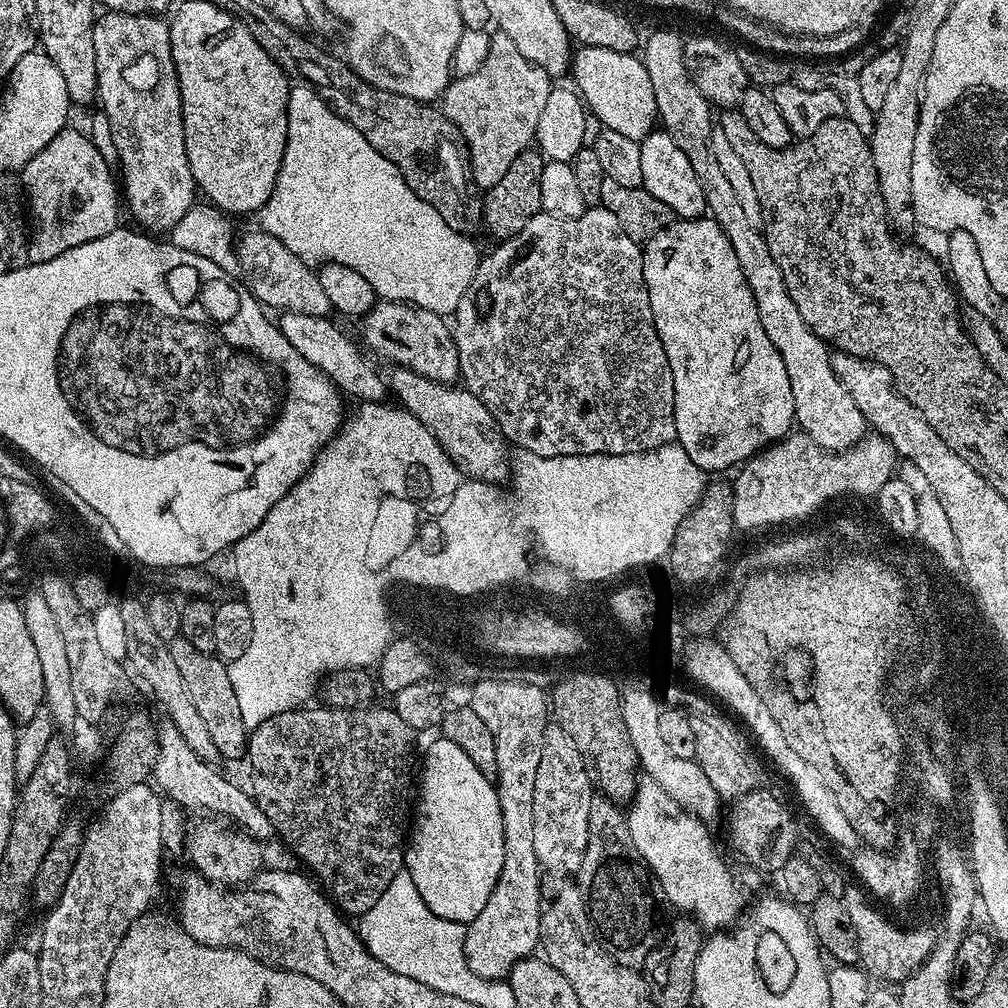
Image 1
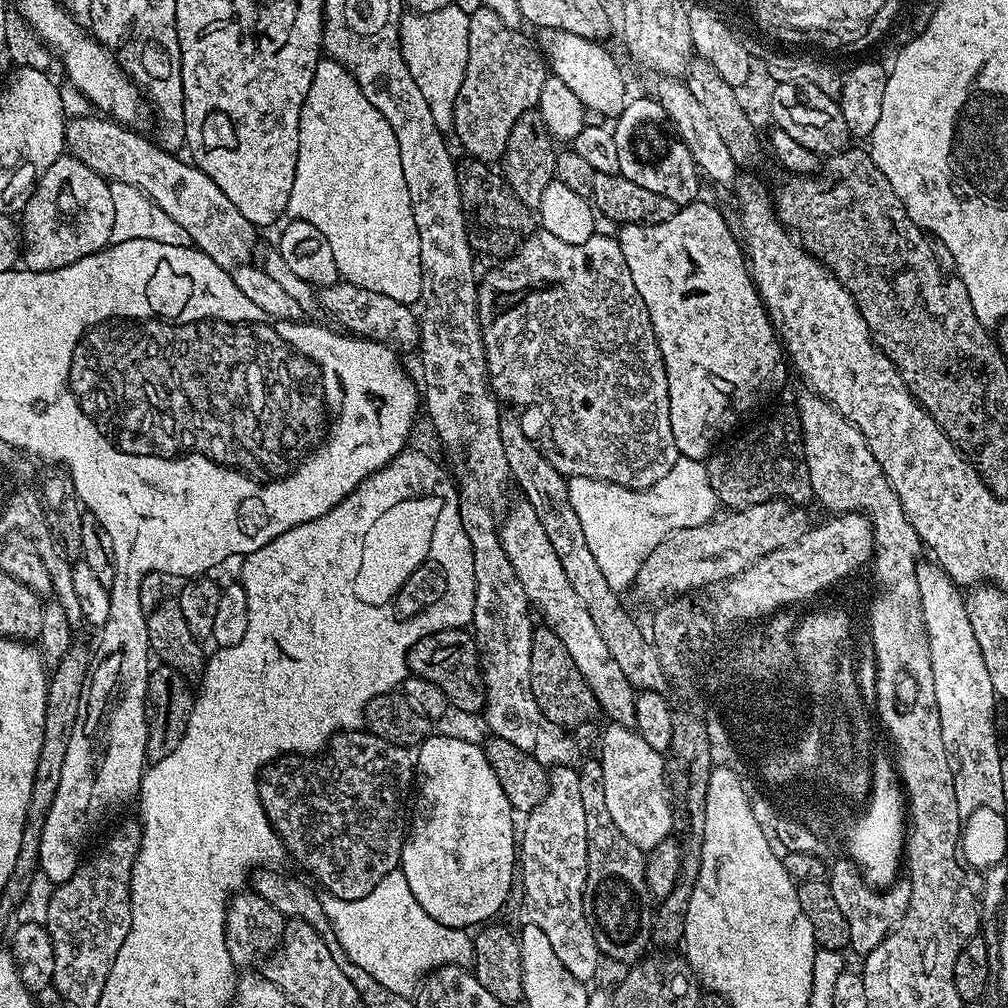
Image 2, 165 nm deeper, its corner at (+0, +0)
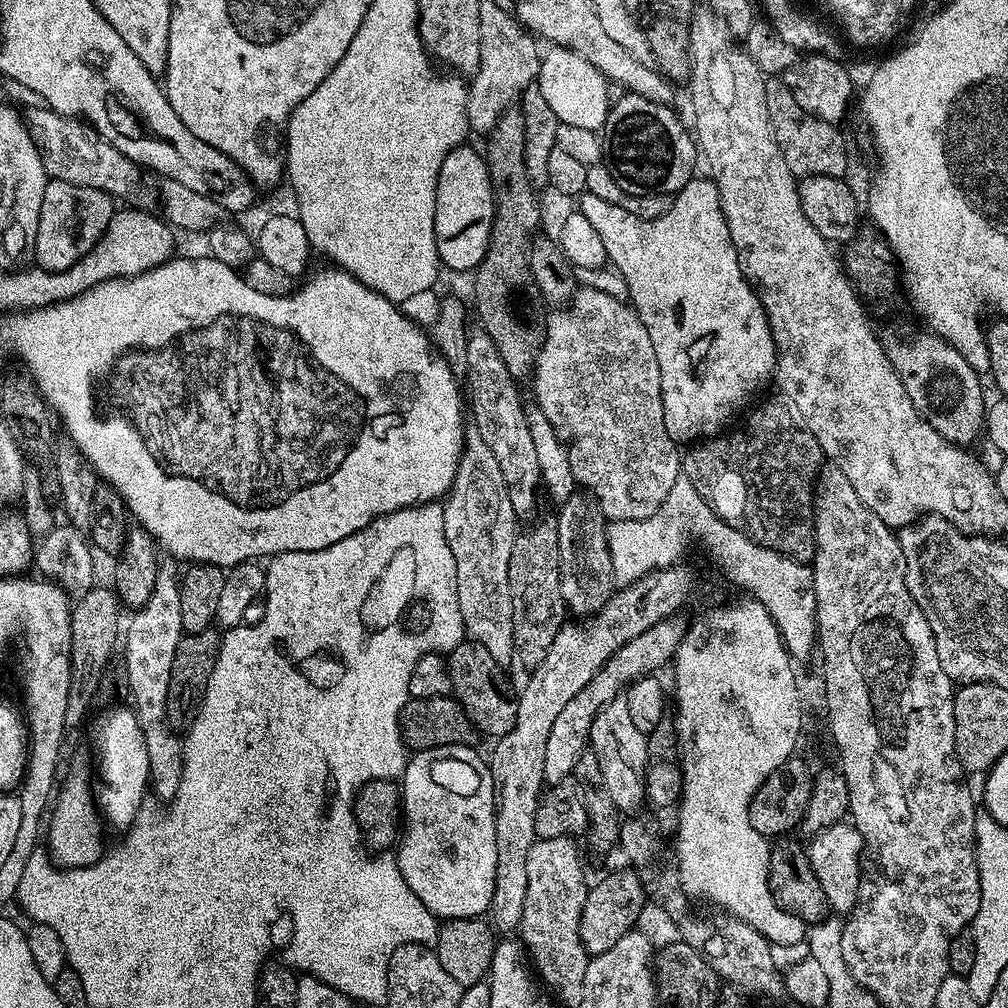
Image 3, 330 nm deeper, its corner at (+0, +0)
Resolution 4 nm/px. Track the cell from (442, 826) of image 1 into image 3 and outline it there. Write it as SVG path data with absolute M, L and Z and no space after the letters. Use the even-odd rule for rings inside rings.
M447 744L431 748L425 752L415 753L407 761L402 773L402 835L394 852L396 865L402 870L402 878L406 878L406 886L418 894L418 898L432 911L433 916L441 921L458 918L480 918L491 909L494 898L494 884L498 874L498 842L496 841L496 783L492 780L492 770L487 759L476 753L475 747L467 744Z

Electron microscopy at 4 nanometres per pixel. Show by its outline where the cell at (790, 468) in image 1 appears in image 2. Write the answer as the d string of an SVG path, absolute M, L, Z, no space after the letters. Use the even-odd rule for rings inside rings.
M781 499L769 500L765 504L752 504L749 508L729 511L728 516L717 515L702 526L693 528L683 528L677 532L672 532L642 562L634 581L634 588L640 592L645 592L650 599L660 602L668 598L680 598L691 588L707 589L708 583L718 579L730 579L737 576L739 572L745 572L752 563L782 546L790 546L798 542L808 533L810 521L803 509L792 507L787 501Z

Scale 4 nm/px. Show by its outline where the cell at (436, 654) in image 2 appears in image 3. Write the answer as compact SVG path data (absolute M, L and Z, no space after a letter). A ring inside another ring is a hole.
M471 638L465 639L456 649L447 653L446 659L450 670L452 696L466 710L477 733L484 735L485 732L491 738L499 738L514 730L518 696L515 691L512 693L512 684L504 673L507 672L505 665L497 662L490 655L490 650L486 650L486 646Z

